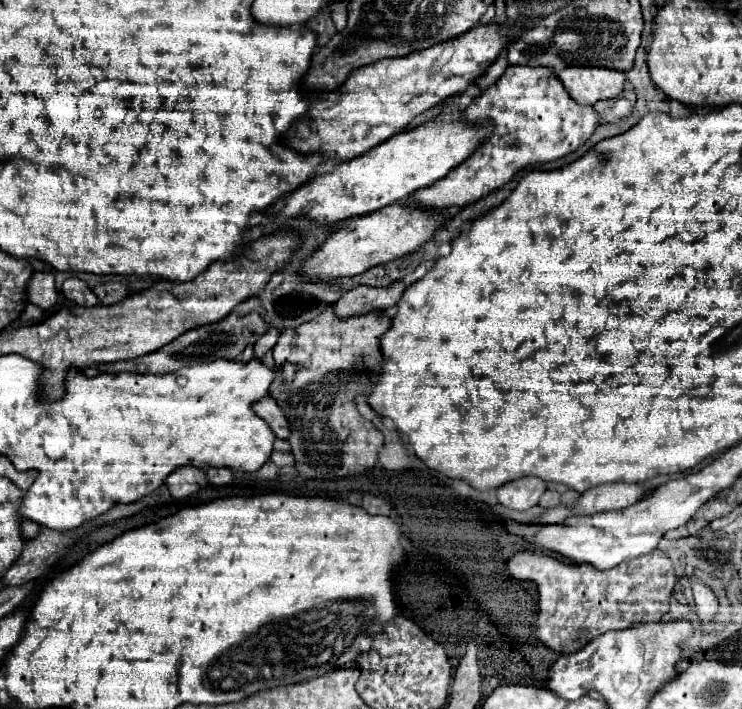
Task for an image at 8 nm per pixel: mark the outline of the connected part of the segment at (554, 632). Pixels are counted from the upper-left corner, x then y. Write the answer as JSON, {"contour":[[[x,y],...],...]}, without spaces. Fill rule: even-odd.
{"contour":[[[662,550],[640,558],[620,562],[612,570],[596,570],[594,566],[564,564],[552,556],[536,552],[516,552],[508,560],[508,570],[518,580],[532,580],[540,592],[540,612],[536,620],[536,636],[548,648],[568,654],[586,646],[608,630],[622,630],[640,622],[658,622],[668,612],[672,588],[676,584],[674,562]]]}

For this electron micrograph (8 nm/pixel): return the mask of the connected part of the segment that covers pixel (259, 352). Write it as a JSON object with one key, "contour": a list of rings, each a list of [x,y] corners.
{"contour":[[[270,328],[266,334],[262,334],[262,336],[258,338],[256,346],[254,346],[254,356],[256,356],[256,358],[262,358],[270,348],[274,348],[278,336],[280,336],[280,330],[278,330],[278,328]]]}

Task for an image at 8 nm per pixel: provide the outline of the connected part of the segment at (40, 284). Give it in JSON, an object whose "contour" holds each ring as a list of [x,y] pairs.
{"contour":[[[36,272],[28,282],[28,300],[42,310],[50,310],[58,298],[54,276],[50,272]]]}

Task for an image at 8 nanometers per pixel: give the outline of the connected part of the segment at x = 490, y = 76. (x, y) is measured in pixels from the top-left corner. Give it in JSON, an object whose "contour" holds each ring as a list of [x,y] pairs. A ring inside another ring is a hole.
{"contour":[[[500,56],[496,64],[488,66],[488,70],[486,70],[486,72],[484,72],[484,76],[478,80],[478,84],[480,84],[482,88],[486,88],[486,86],[494,84],[494,82],[500,78],[500,74],[506,70],[506,66],[508,66],[508,60],[506,60],[504,56]]]}

